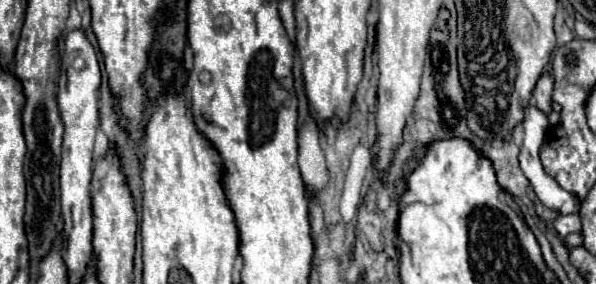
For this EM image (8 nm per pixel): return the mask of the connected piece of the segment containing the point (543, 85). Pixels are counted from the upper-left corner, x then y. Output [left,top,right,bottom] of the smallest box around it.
[533,73,553,115]

